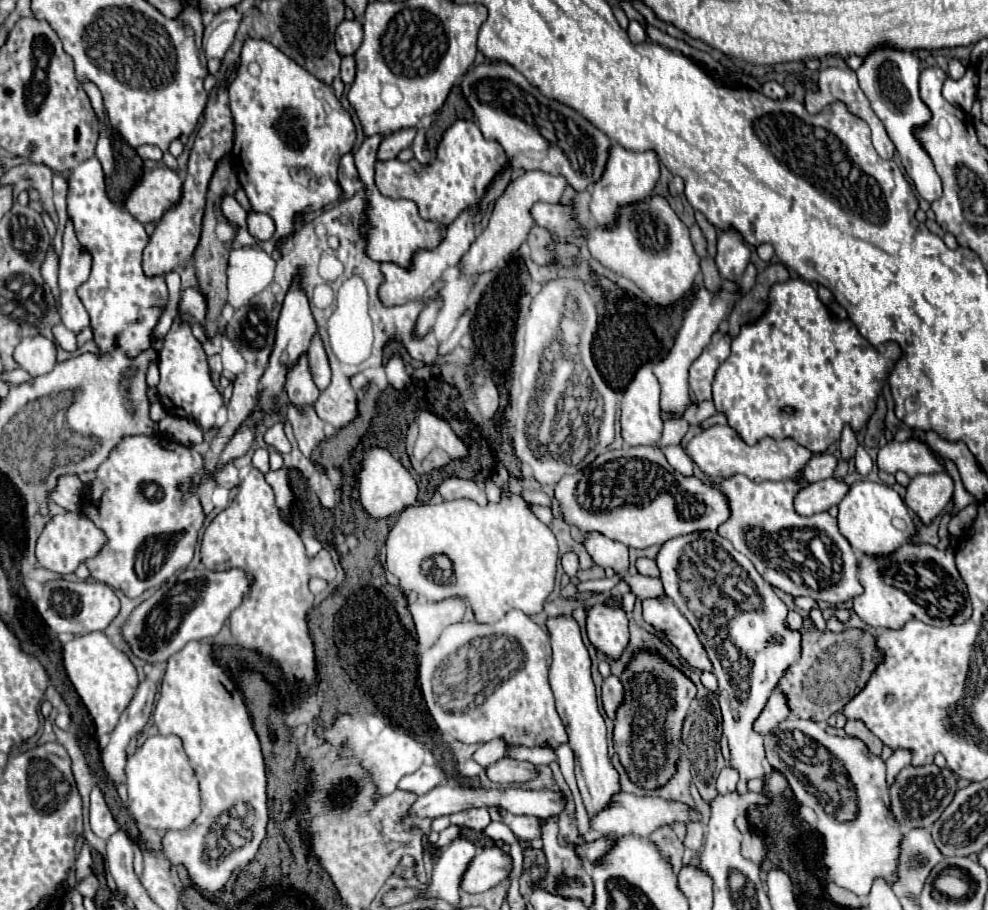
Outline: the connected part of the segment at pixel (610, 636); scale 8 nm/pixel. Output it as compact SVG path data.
M596 604L588 612L586 630L596 650L604 652L610 658L618 658L628 644L628 618L622 608Z

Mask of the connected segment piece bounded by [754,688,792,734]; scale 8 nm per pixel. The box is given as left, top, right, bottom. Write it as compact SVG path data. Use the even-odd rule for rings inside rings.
M776 688L774 694L770 696L766 708L762 710L762 714L758 716L758 722L754 724L754 730L758 730L760 734L768 734L774 726L778 726L782 720L786 720L792 714L790 706L788 706L788 698L786 694Z

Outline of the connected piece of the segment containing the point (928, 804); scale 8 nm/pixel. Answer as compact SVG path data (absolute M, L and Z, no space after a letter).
M934 762L924 766L906 766L888 786L892 816L902 828L930 828L948 808L956 790L958 790L958 776L948 766L938 768Z

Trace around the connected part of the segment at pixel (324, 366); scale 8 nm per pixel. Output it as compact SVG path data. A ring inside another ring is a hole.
M318 334L314 338L314 342L310 344L308 358L310 358L312 380L318 386L318 390L322 392L330 384L330 366L328 366L328 358L326 358L326 352L324 352L324 346L322 346L322 340Z

